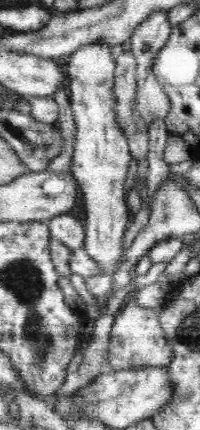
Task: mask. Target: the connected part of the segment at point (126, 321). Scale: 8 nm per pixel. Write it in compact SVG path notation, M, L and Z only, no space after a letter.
M170 283L170 289L168 289L165 300L157 308L136 306L132 295L125 300L124 305L115 314L110 329L108 350L102 365L103 370L118 371L121 369L162 367L171 362L174 350L168 345L167 337L164 335L158 318L159 313L169 304L169 301L172 301L180 293L176 284L179 283Z

